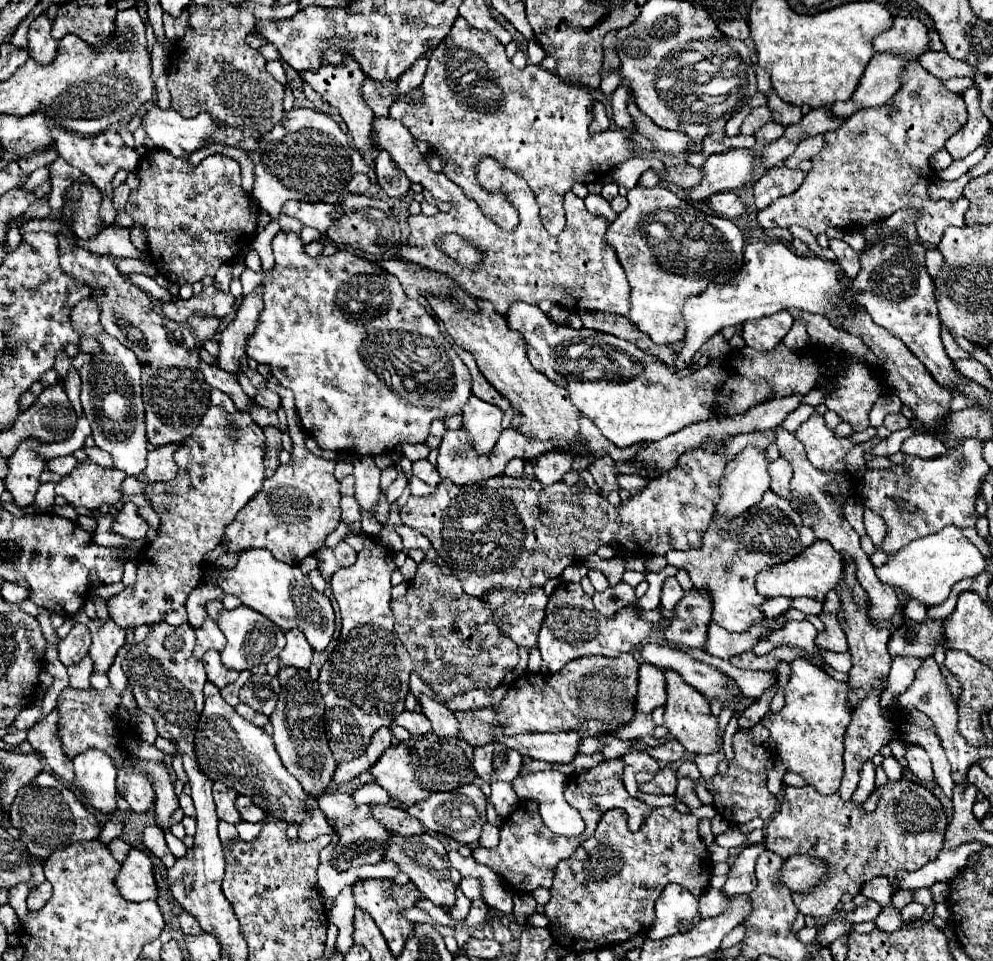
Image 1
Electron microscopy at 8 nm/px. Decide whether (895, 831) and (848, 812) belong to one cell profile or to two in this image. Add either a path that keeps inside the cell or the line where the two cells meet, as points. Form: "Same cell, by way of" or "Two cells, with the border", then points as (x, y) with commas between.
Same cell, by way of (893, 832), (865, 836), (855, 813)

